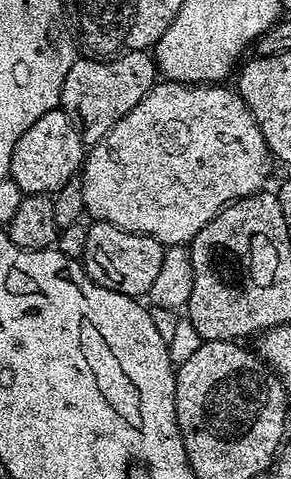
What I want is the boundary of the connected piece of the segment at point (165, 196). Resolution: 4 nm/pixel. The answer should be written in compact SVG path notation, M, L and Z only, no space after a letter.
M156 81L155 85L151 87L151 91L141 100L141 104L137 104L137 108L125 112L125 116L121 116L121 120L117 120L117 124L113 124L113 128L109 128L109 132L100 142L86 151L85 161L81 167L86 217L97 222L108 222L125 232L153 236L163 243L164 247L181 246L190 243L191 239L197 236L197 232L201 232L201 228L205 228L205 224L209 224L209 220L213 220L213 216L220 214L223 207L230 202L234 202L236 198L247 198L250 194L260 193L266 187L263 185L267 182L269 151L261 136L261 128L255 117L252 116L250 108L244 104L243 98L238 92L234 89L226 90L227 88L223 84Z

